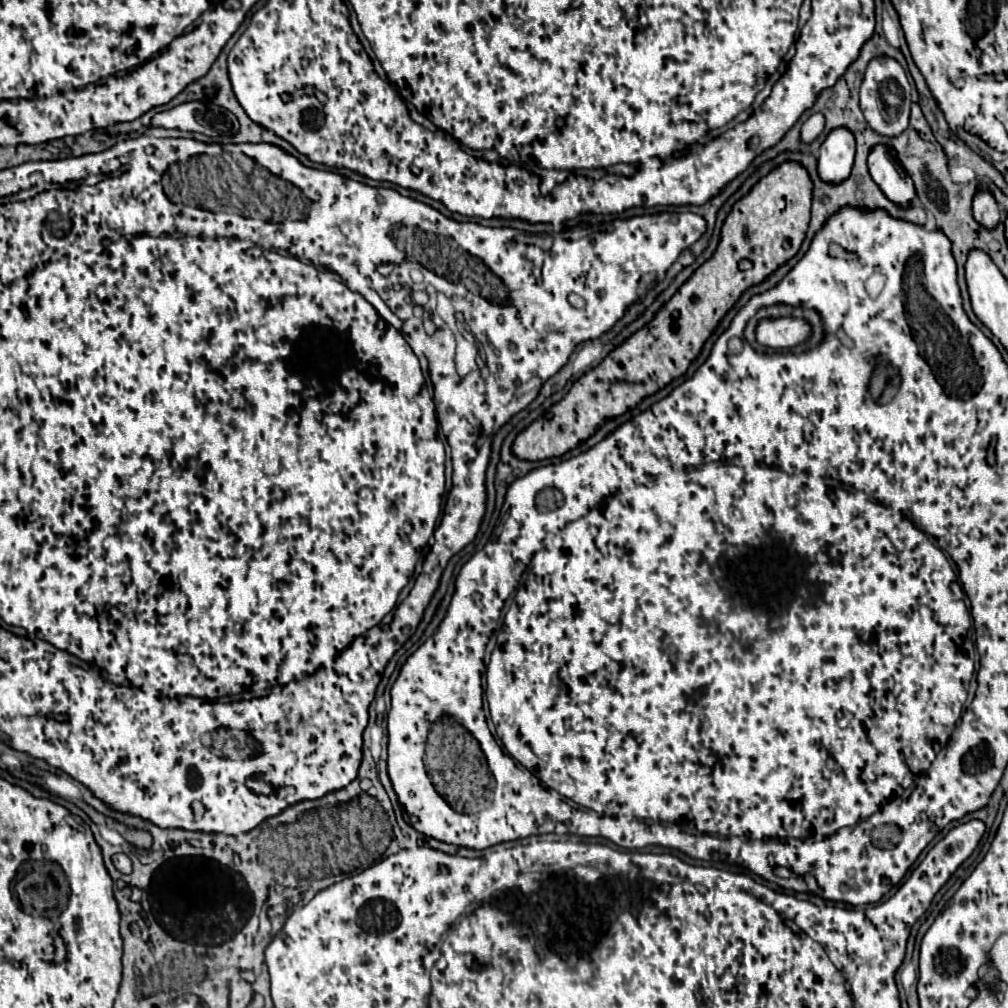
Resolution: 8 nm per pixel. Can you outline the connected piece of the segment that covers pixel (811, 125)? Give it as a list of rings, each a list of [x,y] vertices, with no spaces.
[[[813,114],[813,116],[803,124],[801,138],[803,138],[805,142],[815,140],[815,138],[823,132],[823,126],[825,126],[825,118],[823,118],[823,114]]]

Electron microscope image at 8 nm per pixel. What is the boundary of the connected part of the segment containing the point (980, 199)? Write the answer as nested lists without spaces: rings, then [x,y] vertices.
[[[977,190],[973,198],[973,214],[975,214],[975,220],[985,228],[997,226],[997,222],[1001,220],[1001,210],[989,190]]]

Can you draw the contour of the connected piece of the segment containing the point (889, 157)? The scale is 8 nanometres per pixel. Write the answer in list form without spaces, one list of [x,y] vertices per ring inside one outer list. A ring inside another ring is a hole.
[[[875,144],[871,148],[867,164],[873,180],[889,200],[893,200],[899,206],[913,204],[915,188],[909,174],[901,168],[895,150],[891,150],[887,144]]]

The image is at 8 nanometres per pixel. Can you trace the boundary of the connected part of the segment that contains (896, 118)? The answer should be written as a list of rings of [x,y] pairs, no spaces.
[[[887,56],[873,58],[867,64],[863,82],[861,82],[861,110],[865,114],[867,124],[879,134],[897,136],[907,128],[909,122],[909,106],[911,106],[911,84],[903,66]]]

